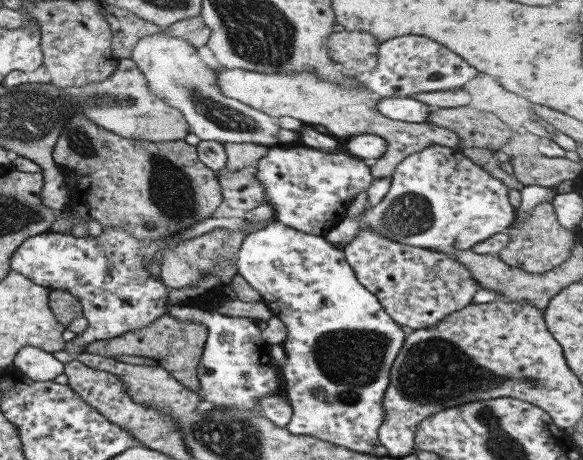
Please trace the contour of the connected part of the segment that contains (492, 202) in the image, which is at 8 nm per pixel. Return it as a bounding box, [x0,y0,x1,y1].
[325,145,516,256]

